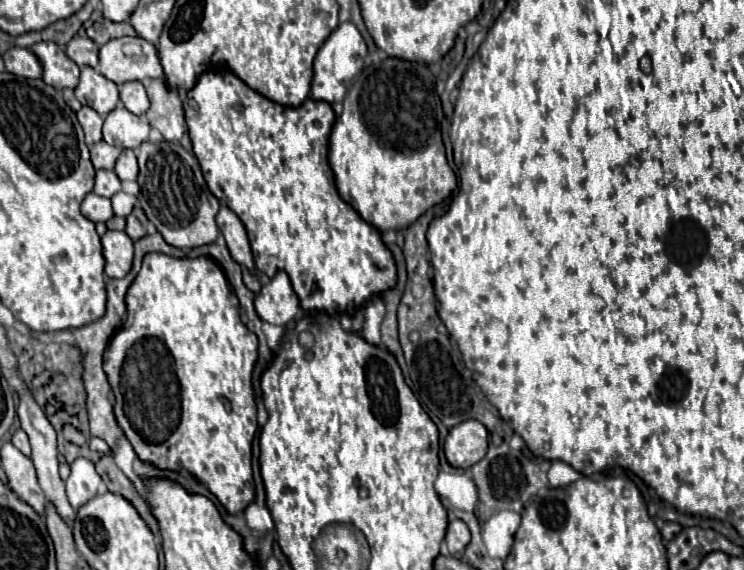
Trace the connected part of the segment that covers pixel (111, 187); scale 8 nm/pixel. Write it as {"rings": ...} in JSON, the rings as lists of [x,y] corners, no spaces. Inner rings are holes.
{"rings":[[[99,170],[95,176],[95,194],[111,198],[113,194],[117,194],[121,190],[121,180],[117,178],[115,172],[111,170]]]}

